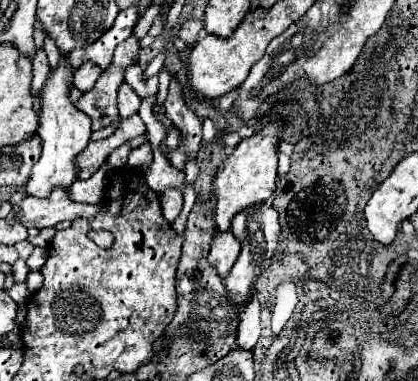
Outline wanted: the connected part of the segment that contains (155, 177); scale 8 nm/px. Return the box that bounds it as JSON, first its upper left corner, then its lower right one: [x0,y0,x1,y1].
[146,149,196,233]

